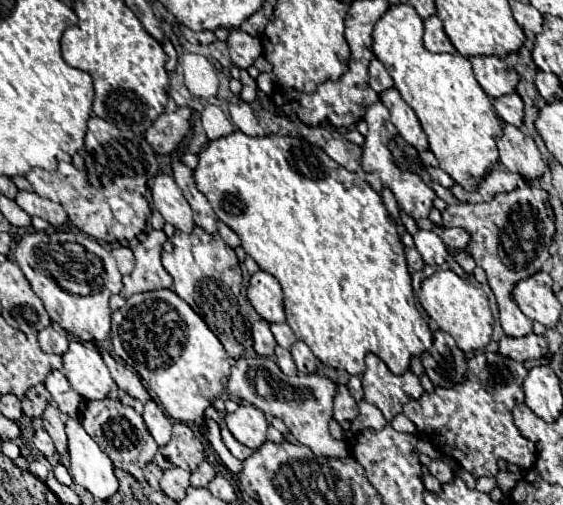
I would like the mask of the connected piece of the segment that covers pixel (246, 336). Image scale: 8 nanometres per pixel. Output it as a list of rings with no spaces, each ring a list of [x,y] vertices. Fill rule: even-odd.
[[[195,228],[191,234],[177,230],[173,238],[163,244],[161,258],[165,270],[173,276],[171,290],[183,298],[207,322],[207,326],[211,326],[211,332],[221,340],[227,354],[233,360],[255,356],[249,304],[241,296],[243,276],[233,248],[229,248],[219,234],[207,234],[201,228]]]

